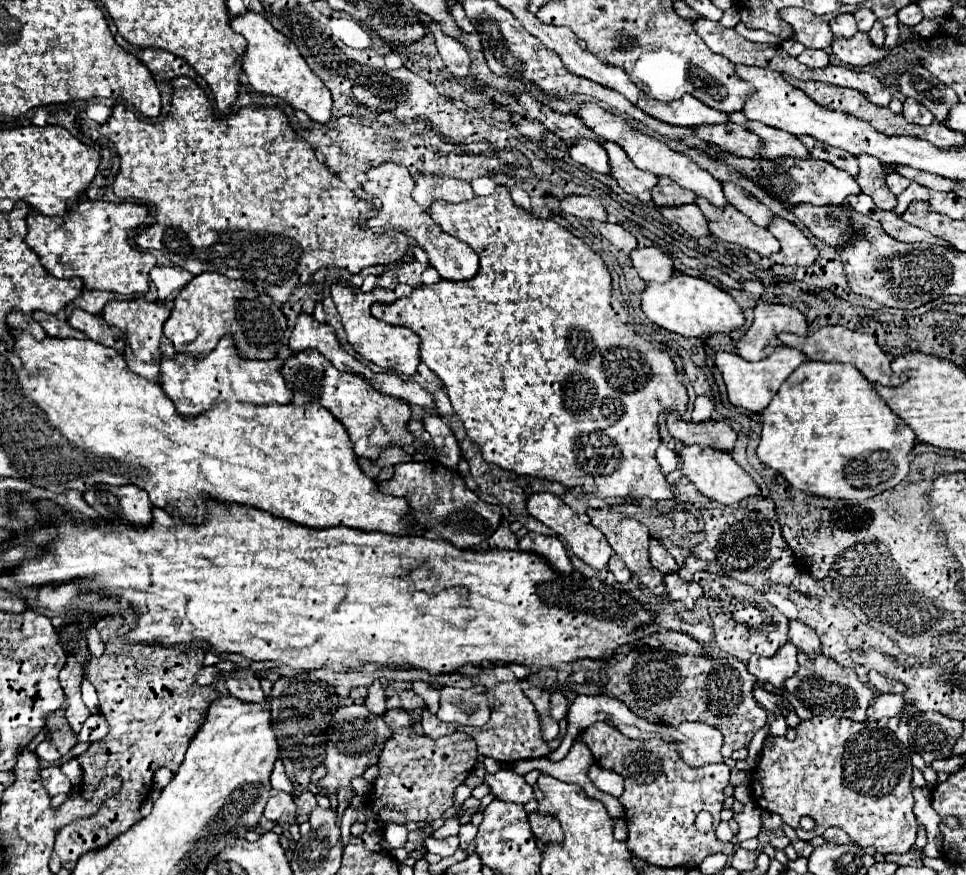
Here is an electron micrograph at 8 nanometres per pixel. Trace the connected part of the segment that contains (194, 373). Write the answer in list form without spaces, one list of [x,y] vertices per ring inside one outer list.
[[[223,336],[213,352],[201,358],[189,358],[185,354],[175,354],[175,358],[161,360],[161,378],[159,384],[163,392],[173,400],[177,412],[181,416],[199,416],[211,410],[217,402],[225,402],[227,398],[235,398],[239,402],[251,404],[287,404],[293,394],[285,384],[281,374],[283,360],[243,360],[237,356],[231,336]]]

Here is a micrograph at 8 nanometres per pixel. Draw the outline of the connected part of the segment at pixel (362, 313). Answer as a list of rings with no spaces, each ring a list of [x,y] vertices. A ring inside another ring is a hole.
[[[333,286],[331,288],[331,296],[333,302],[339,310],[345,334],[349,338],[349,344],[355,348],[355,352],[359,352],[365,360],[383,366],[385,370],[391,370],[399,376],[413,376],[417,374],[417,366],[419,366],[419,336],[409,330],[409,328],[399,328],[399,326],[389,326],[377,318],[371,316],[369,308],[371,308],[371,296],[391,296],[391,290],[387,288],[375,288],[371,292],[361,292],[355,288],[343,288],[343,286]]]

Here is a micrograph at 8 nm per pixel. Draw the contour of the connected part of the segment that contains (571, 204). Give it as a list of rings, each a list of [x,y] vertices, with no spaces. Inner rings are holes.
[[[565,196],[561,200],[561,212],[563,214],[573,214],[577,218],[585,218],[585,220],[599,220],[603,222],[607,212],[601,206],[601,202],[597,198],[591,196]]]

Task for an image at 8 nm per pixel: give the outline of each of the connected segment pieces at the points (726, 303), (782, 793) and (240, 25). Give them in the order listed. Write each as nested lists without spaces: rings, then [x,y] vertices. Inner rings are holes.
[[[675,274],[671,276],[669,282],[663,282],[663,284],[659,282],[647,284],[641,294],[641,308],[653,324],[669,332],[677,332],[685,338],[709,336],[715,332],[729,332],[745,324],[745,316],[741,308],[725,290],[713,286],[703,278],[695,278],[687,274]]]
[[[817,716],[805,722],[799,722],[797,726],[797,738],[793,742],[789,742],[787,738],[771,738],[763,744],[763,758],[759,762],[759,766],[755,768],[755,772],[751,774],[751,790],[753,790],[753,800],[757,802],[757,806],[761,806],[767,812],[775,812],[783,818],[785,824],[789,824],[797,836],[801,840],[811,840],[815,836],[821,836],[829,826],[839,826],[843,828],[853,842],[861,844],[861,846],[873,846],[877,852],[881,854],[905,854],[911,850],[911,846],[915,844],[915,836],[917,836],[917,822],[915,822],[915,814],[913,814],[913,796],[911,796],[911,758],[909,758],[909,748],[903,746],[897,736],[889,730],[889,728],[881,728],[871,720],[865,722],[853,722],[847,718],[825,718],[825,716]],[[801,816],[811,816],[817,826],[813,832],[805,832],[799,828],[799,818]]]
[[[245,12],[231,18],[231,28],[247,40],[247,50],[243,58],[243,72],[249,78],[249,84],[255,92],[271,94],[285,100],[291,108],[305,112],[311,120],[327,124],[331,120],[331,92],[327,86],[311,72],[297,46],[277,32],[269,20],[257,12]]]

